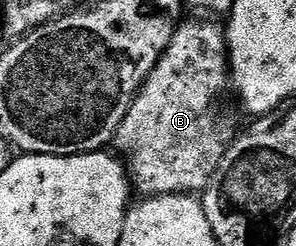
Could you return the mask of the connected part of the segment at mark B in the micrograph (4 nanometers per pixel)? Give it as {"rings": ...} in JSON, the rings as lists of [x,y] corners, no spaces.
{"rings":[[[187,22],[176,26],[169,49],[135,94],[113,140],[114,150],[125,160],[132,188],[143,197],[202,193],[233,138],[230,125],[221,116],[211,115],[219,94],[229,87],[224,28]]]}

